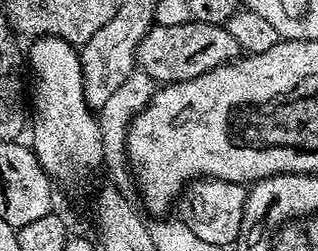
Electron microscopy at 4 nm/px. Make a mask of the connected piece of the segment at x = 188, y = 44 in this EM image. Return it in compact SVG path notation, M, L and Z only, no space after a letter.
M187 22L179 26L163 26L154 23L147 35L139 42L137 47L137 68L146 72L158 85L164 86L183 82L191 78L199 78L199 74L207 74L224 64L232 64L242 55L243 49L231 38L231 34L224 24L208 24L207 22Z

